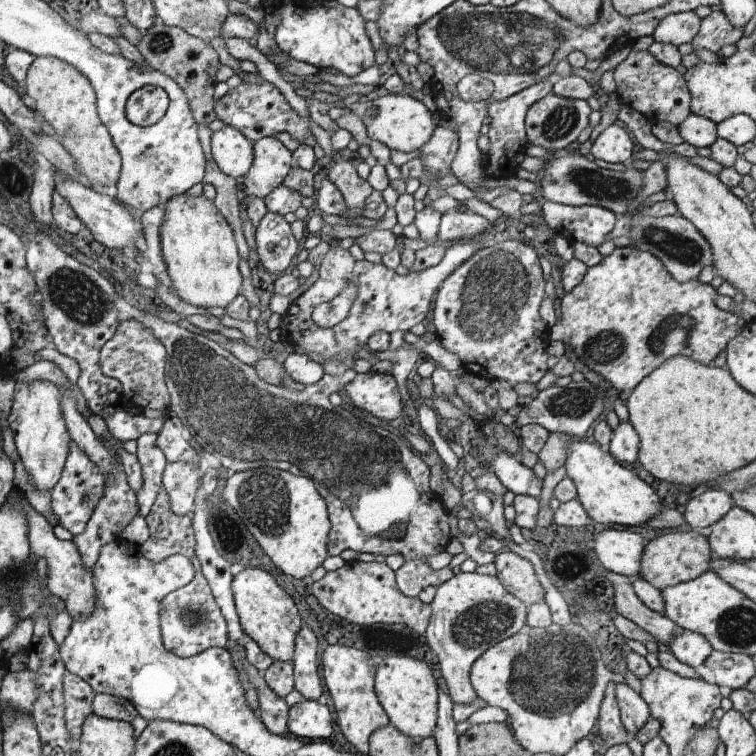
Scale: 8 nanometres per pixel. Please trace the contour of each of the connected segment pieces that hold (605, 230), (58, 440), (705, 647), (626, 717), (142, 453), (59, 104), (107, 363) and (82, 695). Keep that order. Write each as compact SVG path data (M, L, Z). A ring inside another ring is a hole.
M546 201L542 207L546 224L555 234L570 243L582 241L595 246L614 228L618 218L611 210L596 205L573 207L554 201Z
M35 380L31 383L17 381L13 394L13 404L7 417L26 472L34 480L37 489L51 490L64 472L68 463L73 437L68 429L63 410L63 394L53 382Z
M684 629L684 632L669 642L669 650L684 664L700 666L713 651L706 637Z
M617 684L615 688L620 710L621 721L624 728L629 732L630 738L635 738L651 717L650 709L642 695L636 693L627 684Z
M146 434L137 438L135 454L143 476L143 486L137 493L137 503L139 514L143 517L150 512L156 495L163 486L163 472L168 463L156 441L156 434Z
M45 56L34 59L28 69L25 81L28 96L36 101L36 113L42 115L42 118L54 128L54 136L68 148L81 170L81 174L84 175L86 183L88 185L95 183L104 186L116 185L121 173L121 156L114 146L108 128L102 124L98 116L97 93L89 78L86 78L86 75L83 75L77 67L72 66L69 62L53 56Z
M136 319L120 322L114 336L100 349L99 361L101 371L120 381L123 394L138 411L145 408L167 411L171 401L165 379L167 350L147 326Z
M70 671L63 677L65 721L74 744L81 737L84 722L95 711L96 691L82 678Z

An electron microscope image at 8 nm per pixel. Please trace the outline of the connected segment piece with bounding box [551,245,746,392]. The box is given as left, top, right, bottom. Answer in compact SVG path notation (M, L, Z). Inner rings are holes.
M618 245L612 254L607 257L602 257L602 260L596 266L588 267L582 282L575 286L570 292L565 293L565 296L557 301L557 309L560 312L560 322L551 327L553 332L551 337L554 340L561 340L564 344L568 344L577 354L581 365L584 369L592 369L592 372L597 372L604 376L610 384L620 390L620 392L628 392L628 390L636 389L638 385L654 370L660 366L666 359L675 357L676 355L684 355L696 362L708 365L712 360L726 348L731 338L741 334L741 330L746 325L746 322L741 316L732 314L716 307L716 289L710 283L702 283L698 279L689 280L686 282L678 282L666 269L664 263L648 251L634 249L627 245Z

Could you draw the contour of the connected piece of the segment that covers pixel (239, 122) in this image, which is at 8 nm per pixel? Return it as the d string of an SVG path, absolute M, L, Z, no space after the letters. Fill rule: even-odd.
M243 80L241 85L230 89L222 98L215 101L214 110L218 119L224 121L226 125L237 127L247 139L254 143L261 141L262 138L276 136L280 132L284 134L288 132L300 143L311 135L311 120L299 115L290 106L286 96L278 90L278 86L272 86L268 81L255 84Z

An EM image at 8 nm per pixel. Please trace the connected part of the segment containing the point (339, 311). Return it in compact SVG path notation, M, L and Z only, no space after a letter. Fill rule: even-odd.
M349 283L336 298L318 304L312 310L312 321L322 328L336 326L348 316L349 308L352 306L356 293L355 285Z

